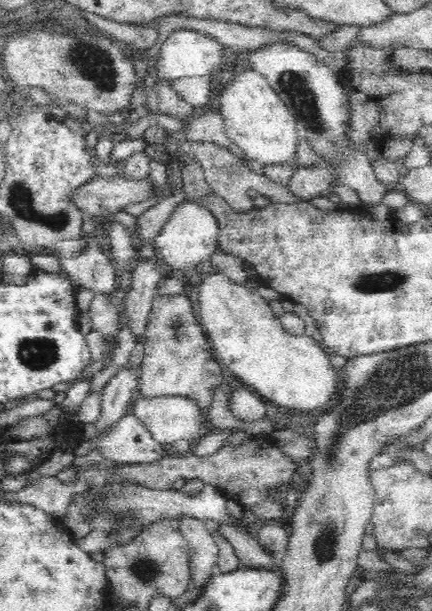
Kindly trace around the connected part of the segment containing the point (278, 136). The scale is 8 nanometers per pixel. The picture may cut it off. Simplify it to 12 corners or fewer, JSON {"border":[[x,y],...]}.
{"border":[[261,73],[223,92],[227,136],[265,167],[295,163],[297,119]]}

